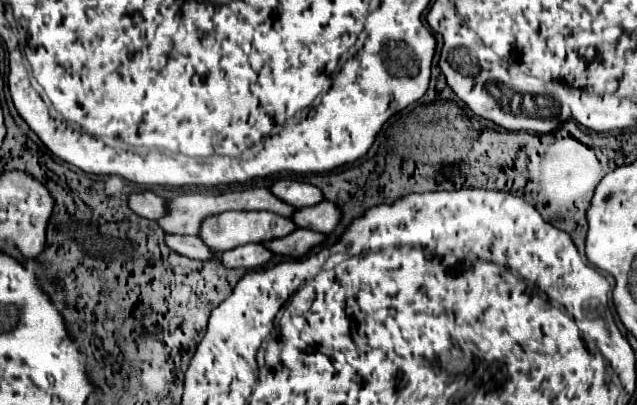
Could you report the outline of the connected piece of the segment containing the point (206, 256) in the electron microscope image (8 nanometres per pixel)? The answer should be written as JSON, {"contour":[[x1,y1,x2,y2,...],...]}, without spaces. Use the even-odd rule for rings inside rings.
{"contour":[[166,234,166,246,176,250,182,256,196,258,196,260,210,260,214,252,196,236,178,236,178,234]]}

